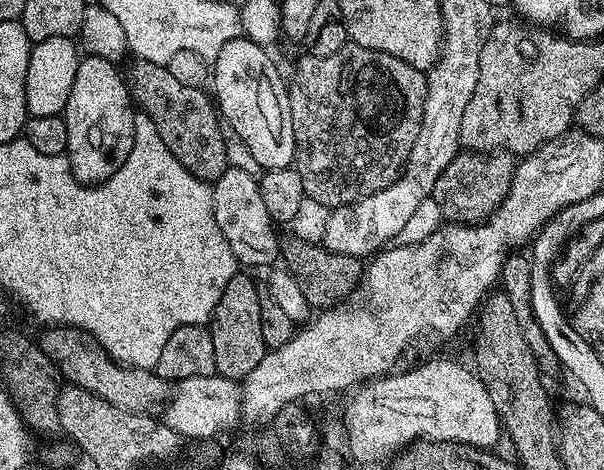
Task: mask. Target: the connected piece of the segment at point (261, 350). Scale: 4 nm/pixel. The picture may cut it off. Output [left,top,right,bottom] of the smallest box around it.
[208,272,268,382]

